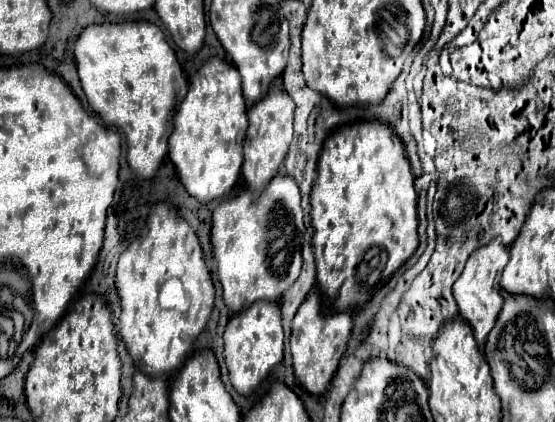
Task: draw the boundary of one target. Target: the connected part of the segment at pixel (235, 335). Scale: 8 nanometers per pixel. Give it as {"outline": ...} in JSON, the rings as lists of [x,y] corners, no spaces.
{"outline":[[[256,302],[252,310],[244,310],[244,314],[234,314],[224,332],[224,362],[228,368],[228,376],[238,394],[252,394],[268,374],[282,362],[284,358],[284,332],[280,306],[276,302]]]}

